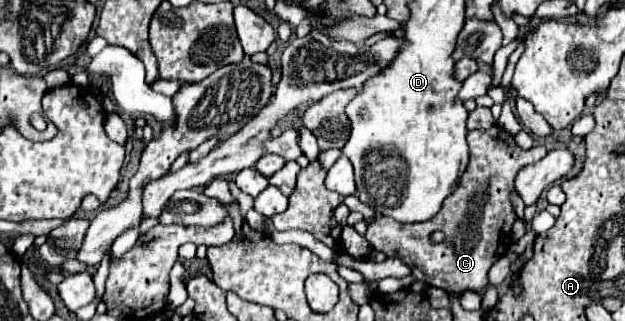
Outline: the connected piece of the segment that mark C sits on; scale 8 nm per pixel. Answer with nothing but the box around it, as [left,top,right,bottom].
[365,126,547,293]

